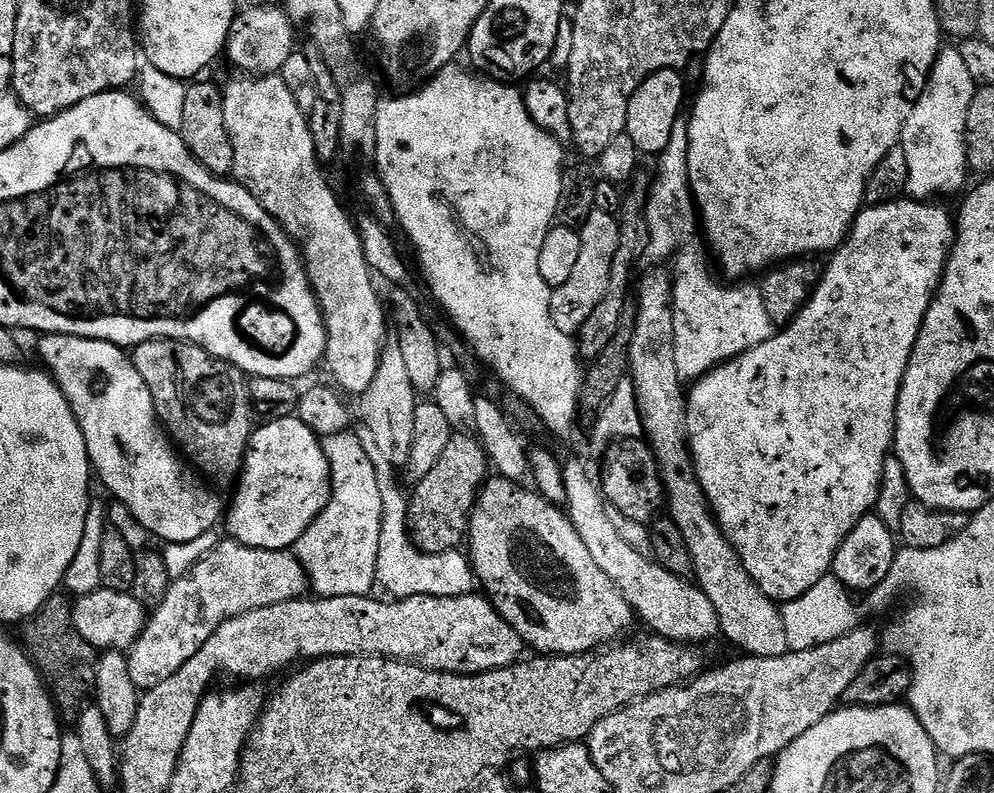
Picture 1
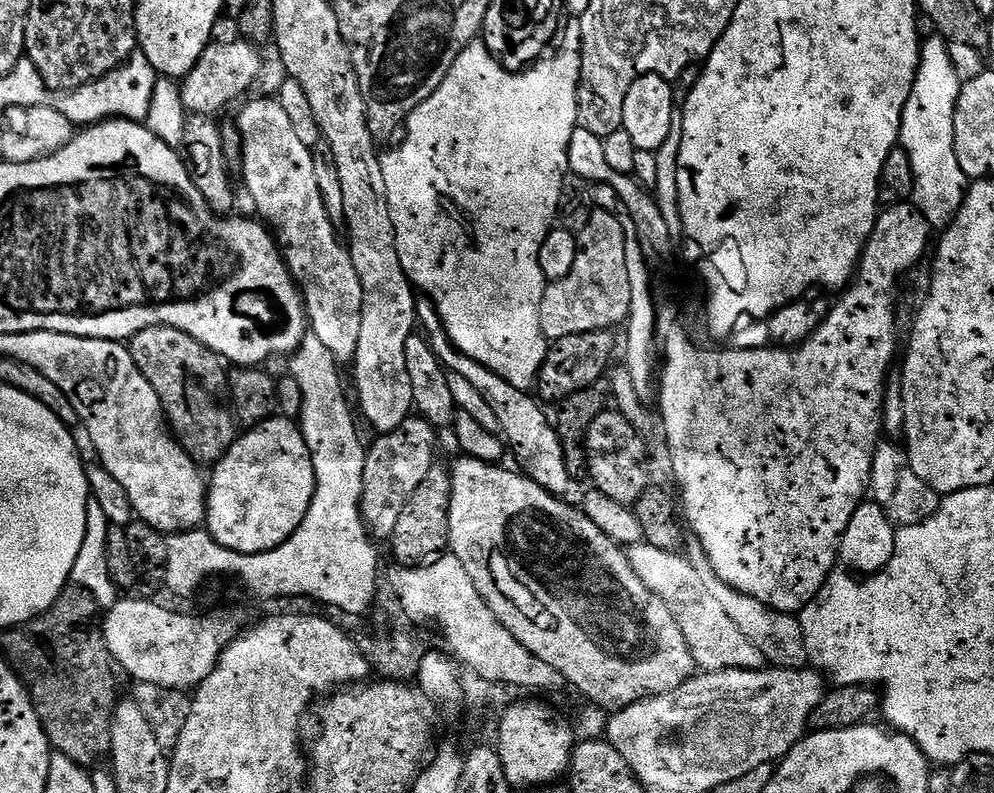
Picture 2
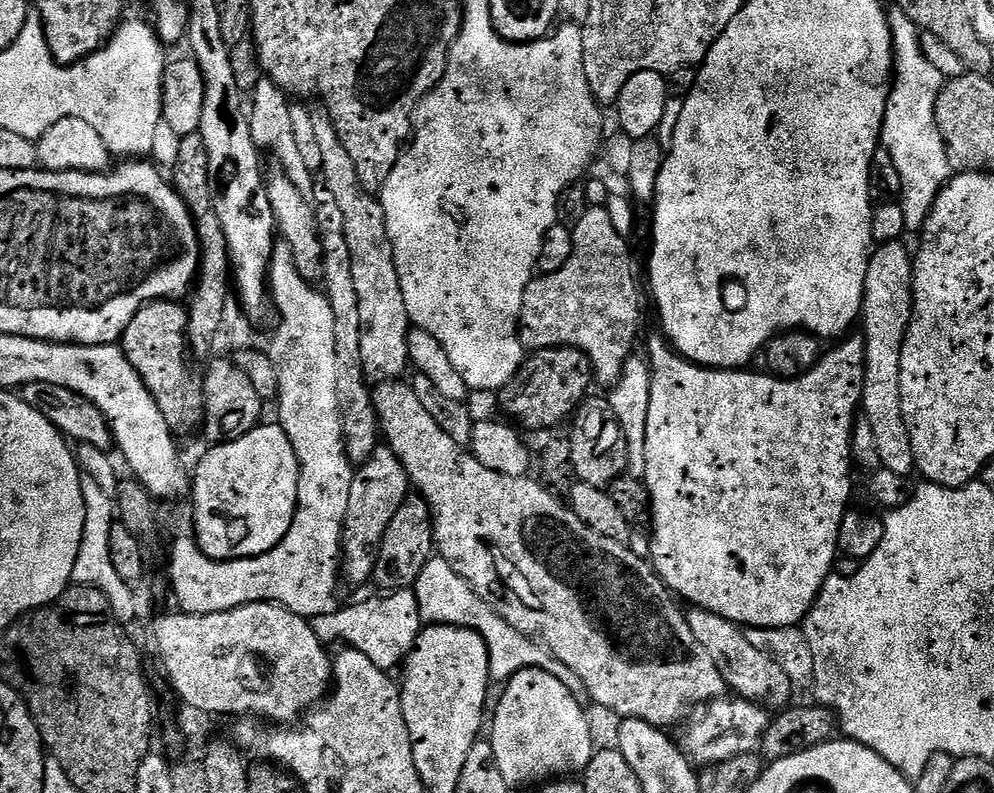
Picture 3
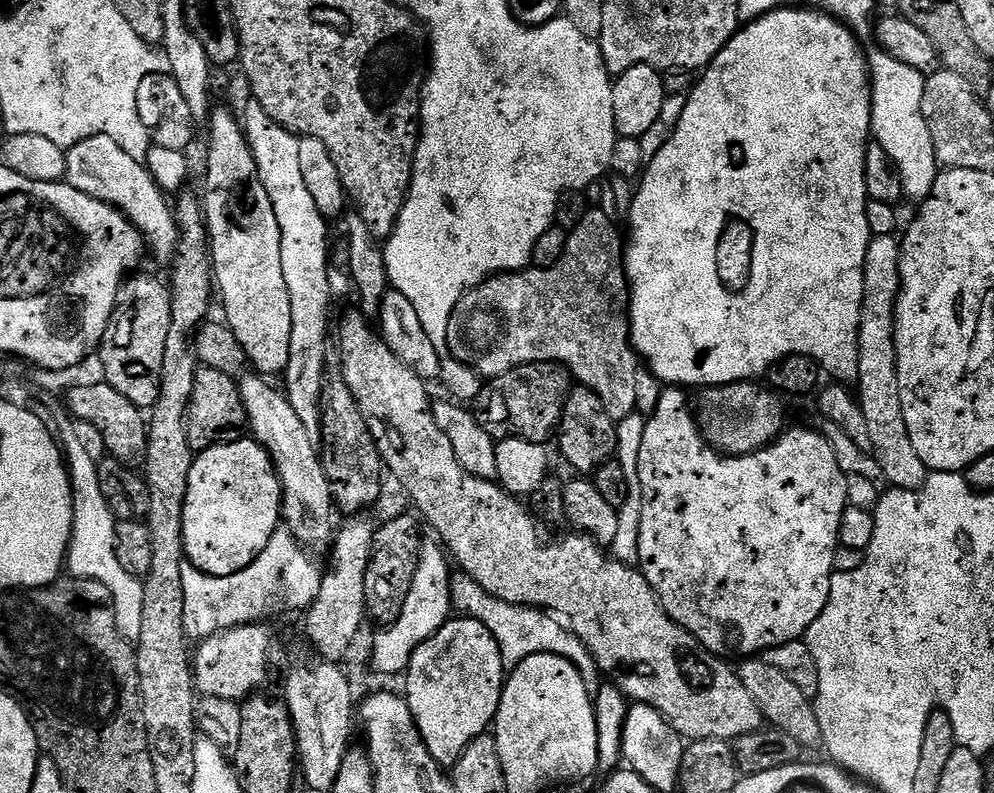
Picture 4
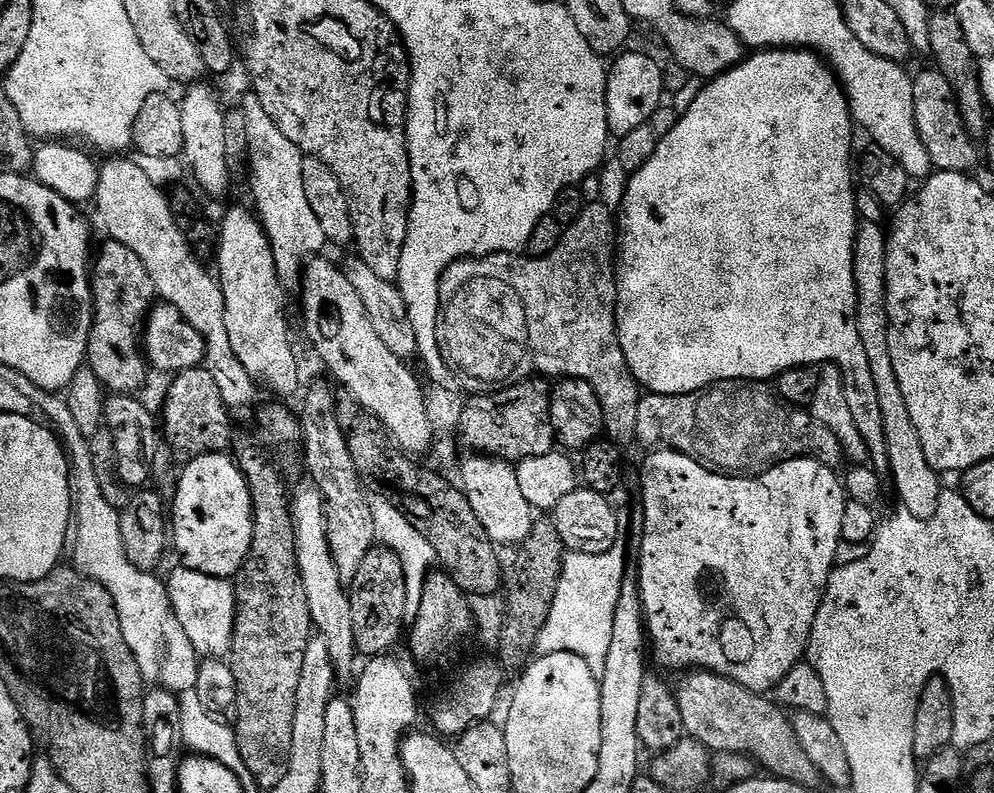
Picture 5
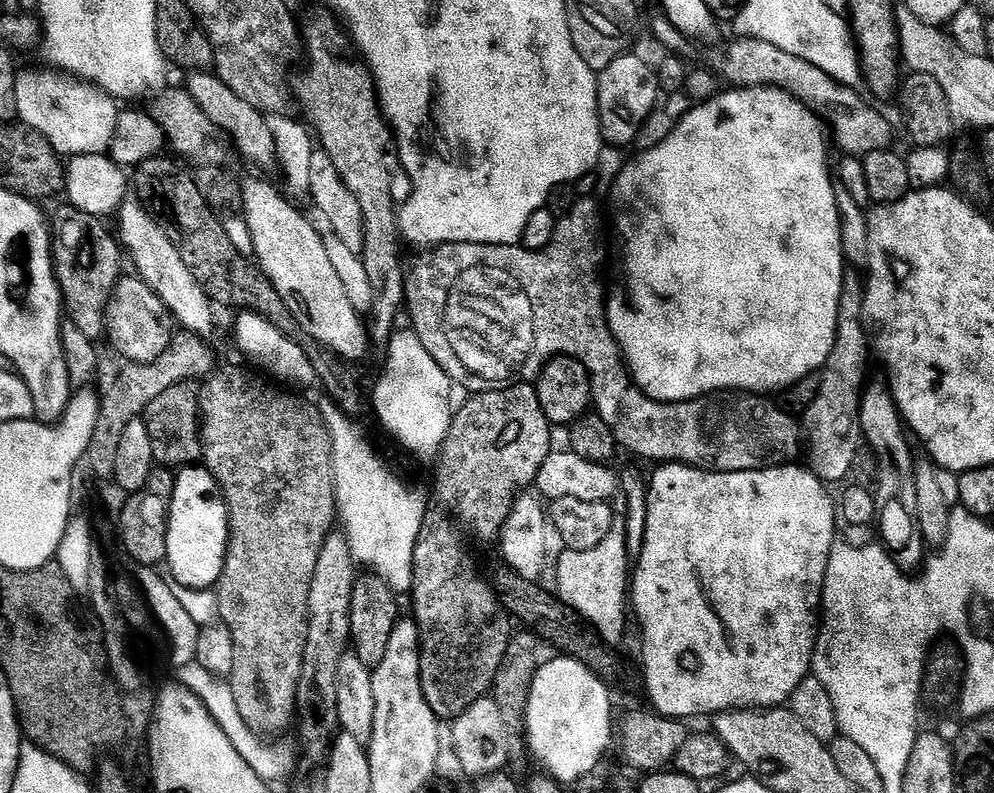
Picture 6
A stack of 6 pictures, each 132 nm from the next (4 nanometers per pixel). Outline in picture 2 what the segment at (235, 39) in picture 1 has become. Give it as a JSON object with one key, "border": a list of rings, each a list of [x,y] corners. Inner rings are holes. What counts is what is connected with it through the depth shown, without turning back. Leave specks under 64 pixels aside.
{"border":[[[243,38],[228,40],[225,44],[213,42],[198,58],[194,70],[179,81],[182,94],[182,106],[194,116],[215,117],[231,100],[236,100],[248,87],[252,80],[260,76],[264,68],[264,60],[260,57],[261,49]]]}

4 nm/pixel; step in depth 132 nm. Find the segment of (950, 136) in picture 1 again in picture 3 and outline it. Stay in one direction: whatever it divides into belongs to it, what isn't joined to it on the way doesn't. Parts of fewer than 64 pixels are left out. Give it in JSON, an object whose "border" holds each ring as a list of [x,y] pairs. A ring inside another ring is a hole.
{"border":[[[889,7],[887,13],[892,35],[894,79],[890,103],[884,115],[882,147],[890,154],[890,158],[894,158],[894,167],[902,178],[898,203],[902,214],[906,214],[906,229],[909,233],[919,233],[928,220],[938,194],[947,186],[954,172],[951,164],[942,162],[942,141],[936,125],[936,103],[940,97],[942,77],[930,58],[922,54],[922,33],[916,24],[906,18],[901,8]]]}

